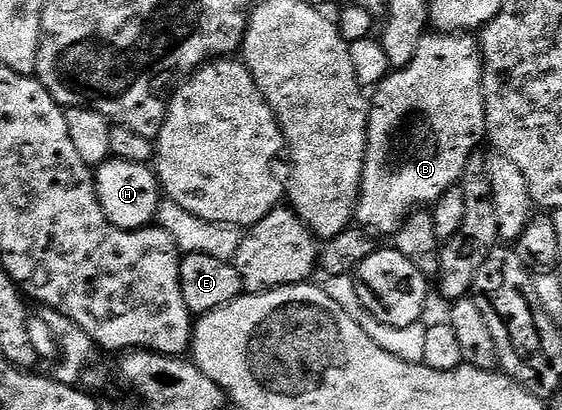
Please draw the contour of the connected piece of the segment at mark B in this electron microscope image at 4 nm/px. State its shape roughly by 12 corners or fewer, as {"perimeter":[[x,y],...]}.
{"perimeter":[[430,31],[369,105],[355,220],[396,237],[486,139],[478,37]]}

